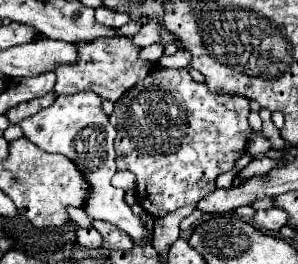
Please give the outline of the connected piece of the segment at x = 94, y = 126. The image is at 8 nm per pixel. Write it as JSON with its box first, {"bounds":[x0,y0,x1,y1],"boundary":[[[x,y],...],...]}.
{"bounds":[20,92,152,244],"boundary":[[[78,92],[68,96],[62,94],[50,108],[44,108],[42,112],[30,116],[28,120],[22,120],[20,128],[24,132],[24,138],[28,138],[32,144],[42,148],[44,152],[62,154],[70,158],[78,166],[78,170],[86,176],[88,184],[92,186],[92,198],[88,200],[84,210],[92,220],[106,220],[118,226],[128,236],[132,236],[132,240],[140,240],[140,244],[150,244],[152,232],[144,228],[142,218],[136,216],[124,202],[124,190],[114,188],[110,184],[110,178],[116,174],[116,164],[114,164],[116,152],[112,146],[116,128],[110,124],[100,104],[102,104],[100,96],[92,92]]]}

